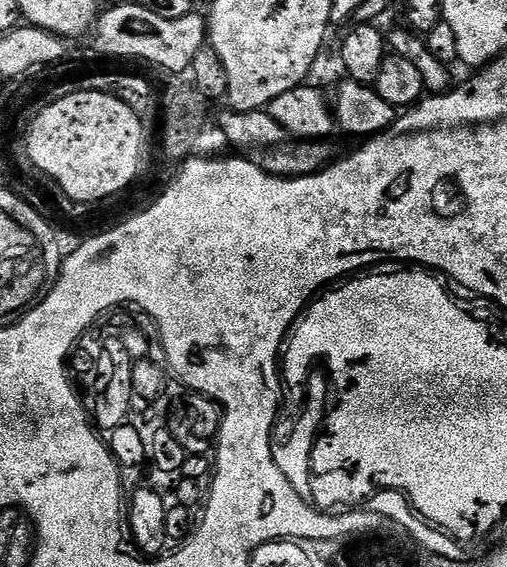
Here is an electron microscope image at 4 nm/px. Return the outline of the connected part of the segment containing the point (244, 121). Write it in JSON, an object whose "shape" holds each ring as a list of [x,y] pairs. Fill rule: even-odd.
{"shape":[[[256,109],[250,113],[225,111],[219,119],[219,126],[226,135],[227,146],[236,156],[255,163],[263,171],[276,177],[306,177],[324,169],[334,160],[335,152],[328,140],[303,141],[283,131],[267,111]]]}

